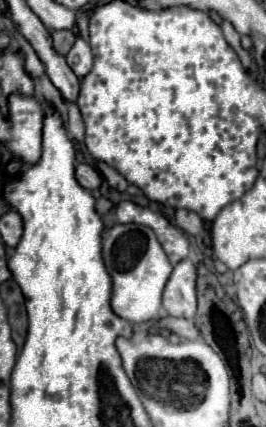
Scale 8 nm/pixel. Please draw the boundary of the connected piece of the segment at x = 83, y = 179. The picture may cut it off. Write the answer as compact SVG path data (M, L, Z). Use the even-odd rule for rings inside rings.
M85 163L77 165L75 175L77 175L79 185L85 187L85 189L89 189L89 191L99 189L99 185L101 185L101 175L99 175L99 173L95 171L95 167L91 167L91 165L85 165Z

